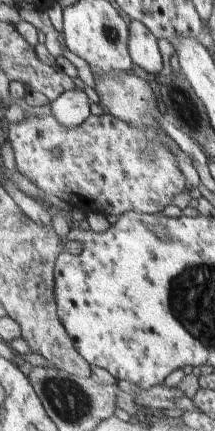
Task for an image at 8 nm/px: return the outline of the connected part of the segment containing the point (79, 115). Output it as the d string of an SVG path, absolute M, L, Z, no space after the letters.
M81 89L69 90L50 104L52 114L65 126L73 128L83 124L91 115L88 95Z

